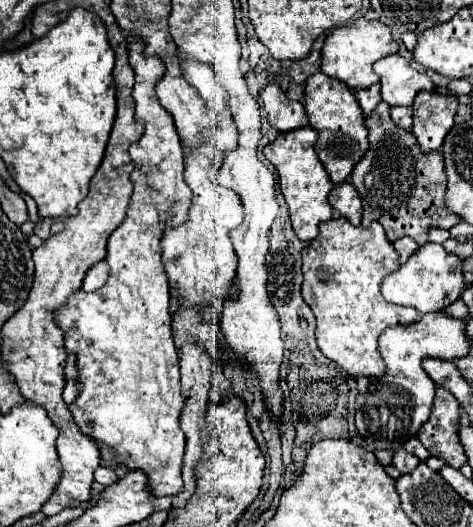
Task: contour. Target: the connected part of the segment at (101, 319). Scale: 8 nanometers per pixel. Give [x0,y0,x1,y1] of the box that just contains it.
[56,36,192,496]

